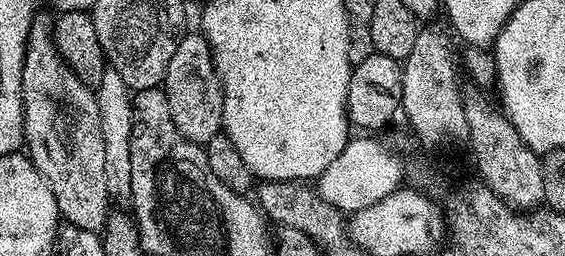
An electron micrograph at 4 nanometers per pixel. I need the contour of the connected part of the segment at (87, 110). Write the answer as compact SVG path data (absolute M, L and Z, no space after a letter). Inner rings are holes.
M34 18L21 70L21 102L25 108L24 146L55 193L62 220L78 231L100 232L111 214L107 189L103 125L96 90L84 83L59 53L53 40L54 20Z

